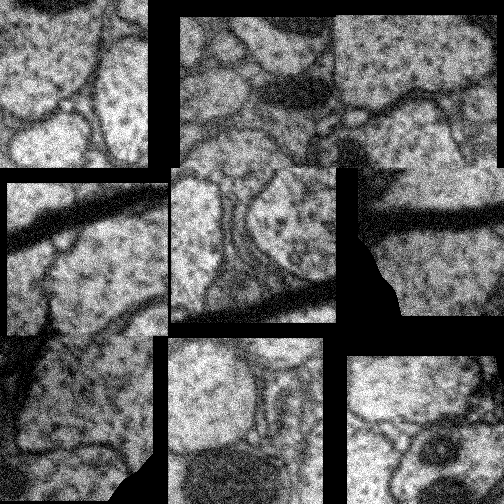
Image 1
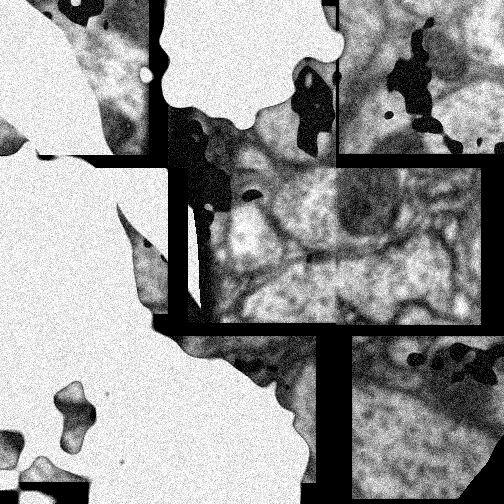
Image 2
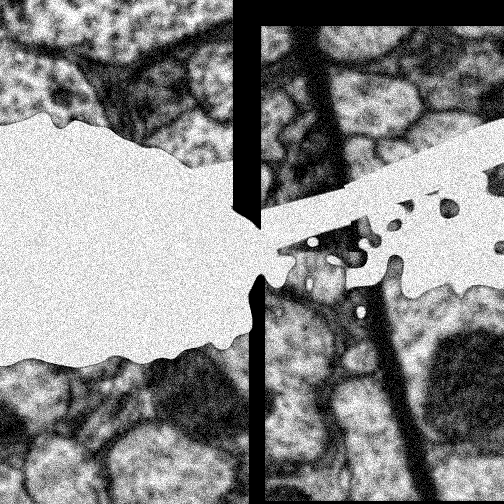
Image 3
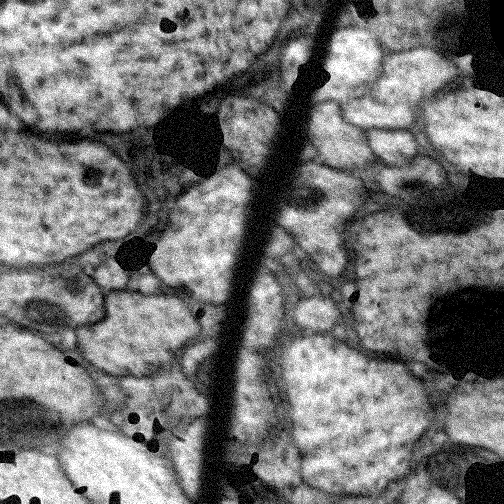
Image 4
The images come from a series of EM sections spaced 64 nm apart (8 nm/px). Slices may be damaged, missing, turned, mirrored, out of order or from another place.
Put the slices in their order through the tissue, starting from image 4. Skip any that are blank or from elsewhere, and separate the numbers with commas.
4, 3, 1, 2

